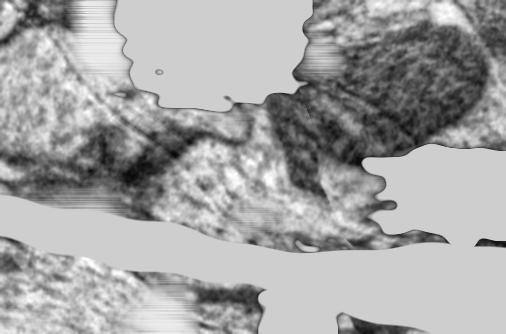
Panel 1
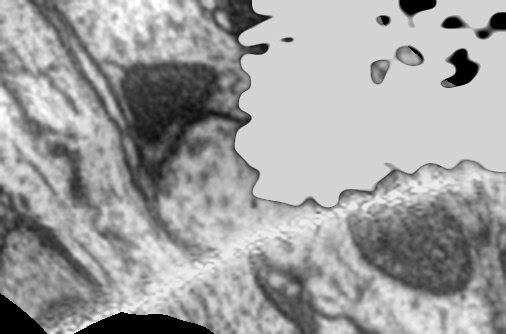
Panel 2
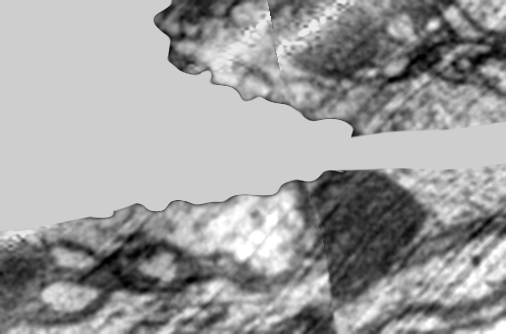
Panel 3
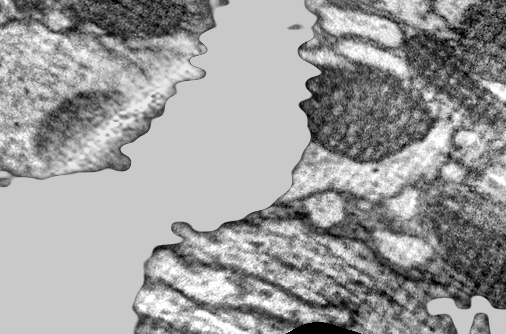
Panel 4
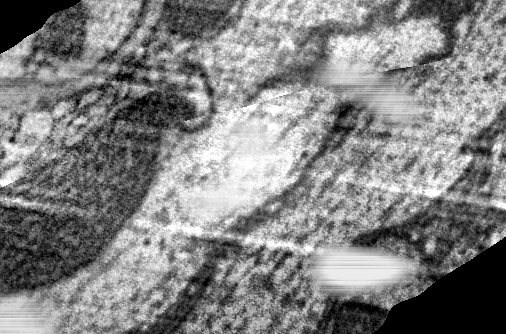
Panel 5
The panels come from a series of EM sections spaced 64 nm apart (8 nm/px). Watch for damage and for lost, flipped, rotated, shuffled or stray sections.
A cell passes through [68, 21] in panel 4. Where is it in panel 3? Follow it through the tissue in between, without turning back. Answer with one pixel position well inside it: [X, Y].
[395, 69]

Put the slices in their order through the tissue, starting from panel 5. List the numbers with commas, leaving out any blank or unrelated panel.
5, 1, 2, 3, 4

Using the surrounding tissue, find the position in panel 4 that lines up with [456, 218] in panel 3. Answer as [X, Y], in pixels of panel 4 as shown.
[8, 142]

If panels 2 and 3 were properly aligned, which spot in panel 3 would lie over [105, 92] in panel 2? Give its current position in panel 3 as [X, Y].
[417, 248]

